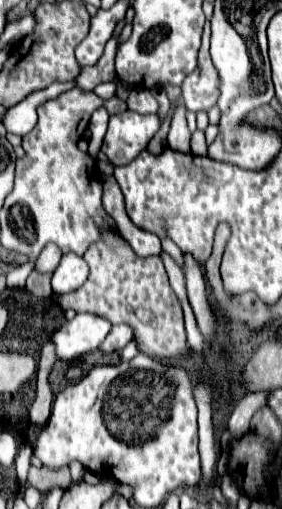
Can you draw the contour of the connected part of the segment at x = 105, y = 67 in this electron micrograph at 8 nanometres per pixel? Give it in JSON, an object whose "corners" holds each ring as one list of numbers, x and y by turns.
{"corners":[[113,35,111,41,105,45,105,53,97,61,97,65,81,71,81,75,75,79,77,89,93,91,99,83,117,81,117,73,113,69,113,57,115,57,115,51,117,51,117,41,119,41,119,35]]}

